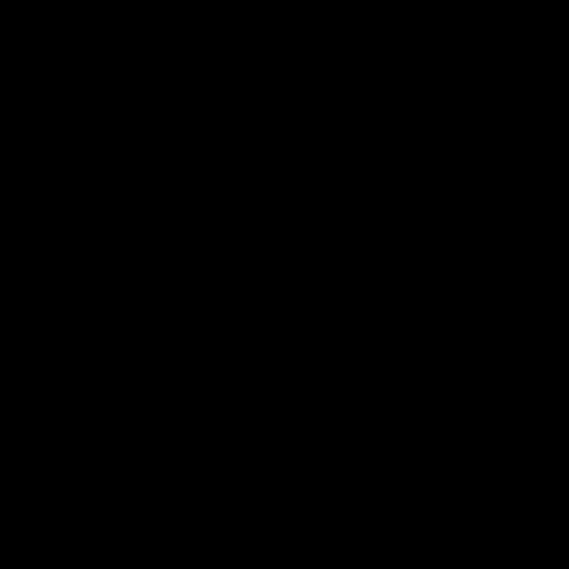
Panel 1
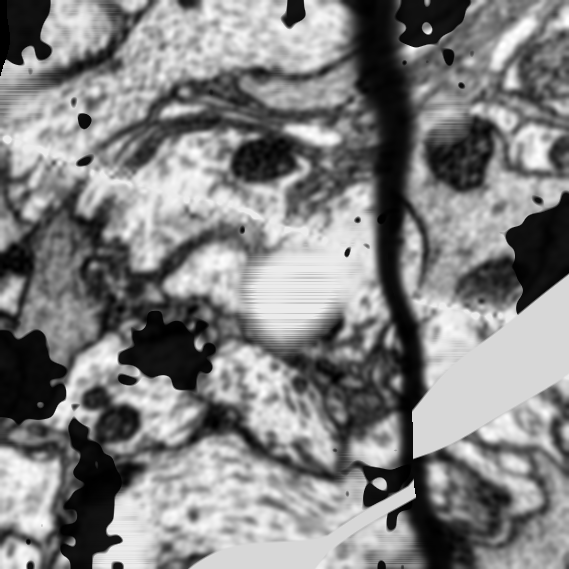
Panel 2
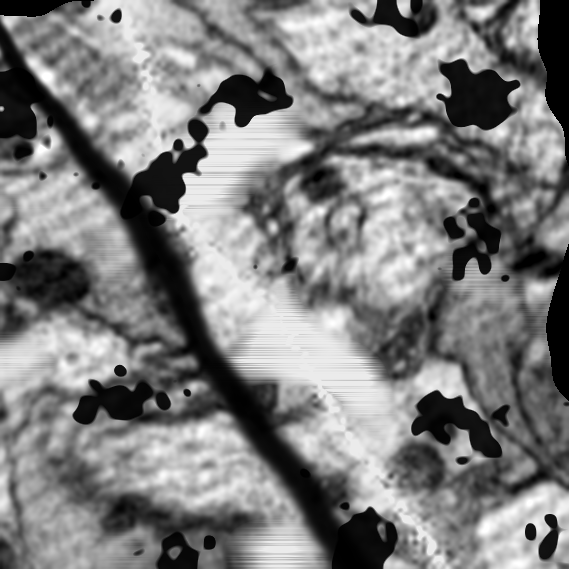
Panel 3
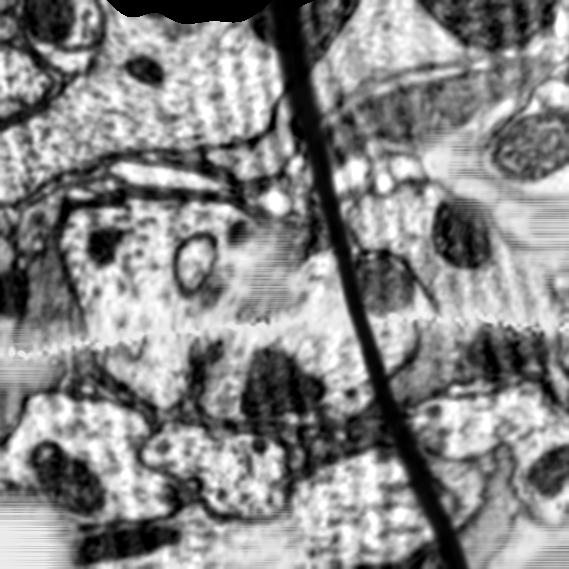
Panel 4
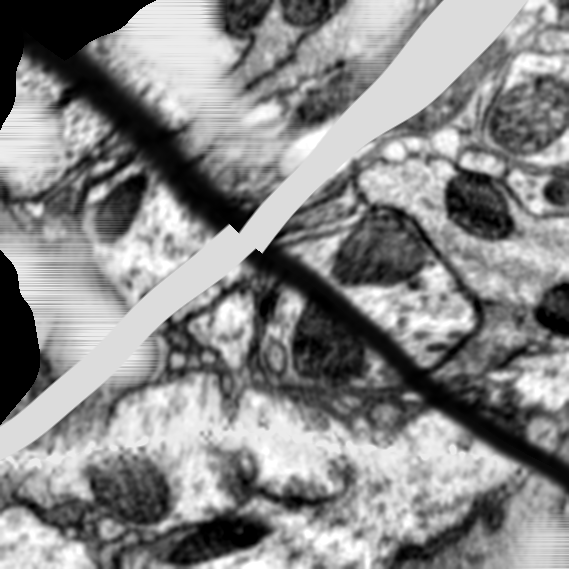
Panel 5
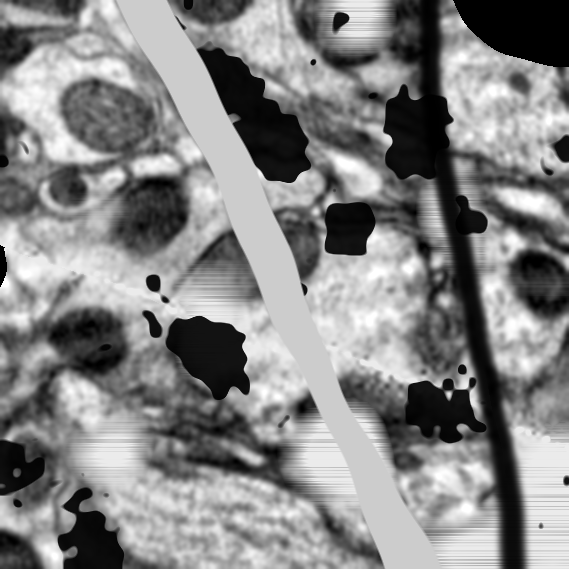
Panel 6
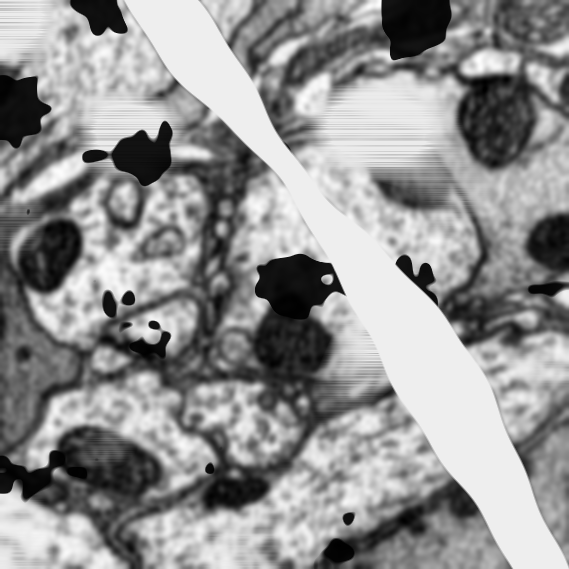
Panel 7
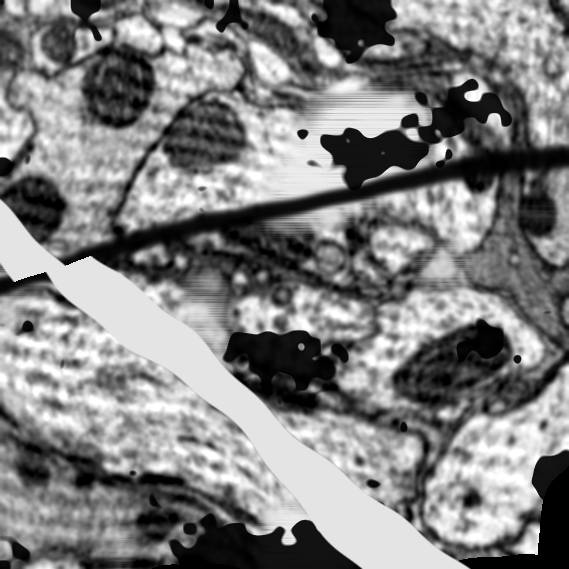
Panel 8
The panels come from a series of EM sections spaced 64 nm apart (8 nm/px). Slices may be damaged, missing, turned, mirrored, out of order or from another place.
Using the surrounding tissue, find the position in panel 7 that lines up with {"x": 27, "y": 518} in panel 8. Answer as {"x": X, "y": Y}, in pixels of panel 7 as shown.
{"x": 485, "y": 549}

